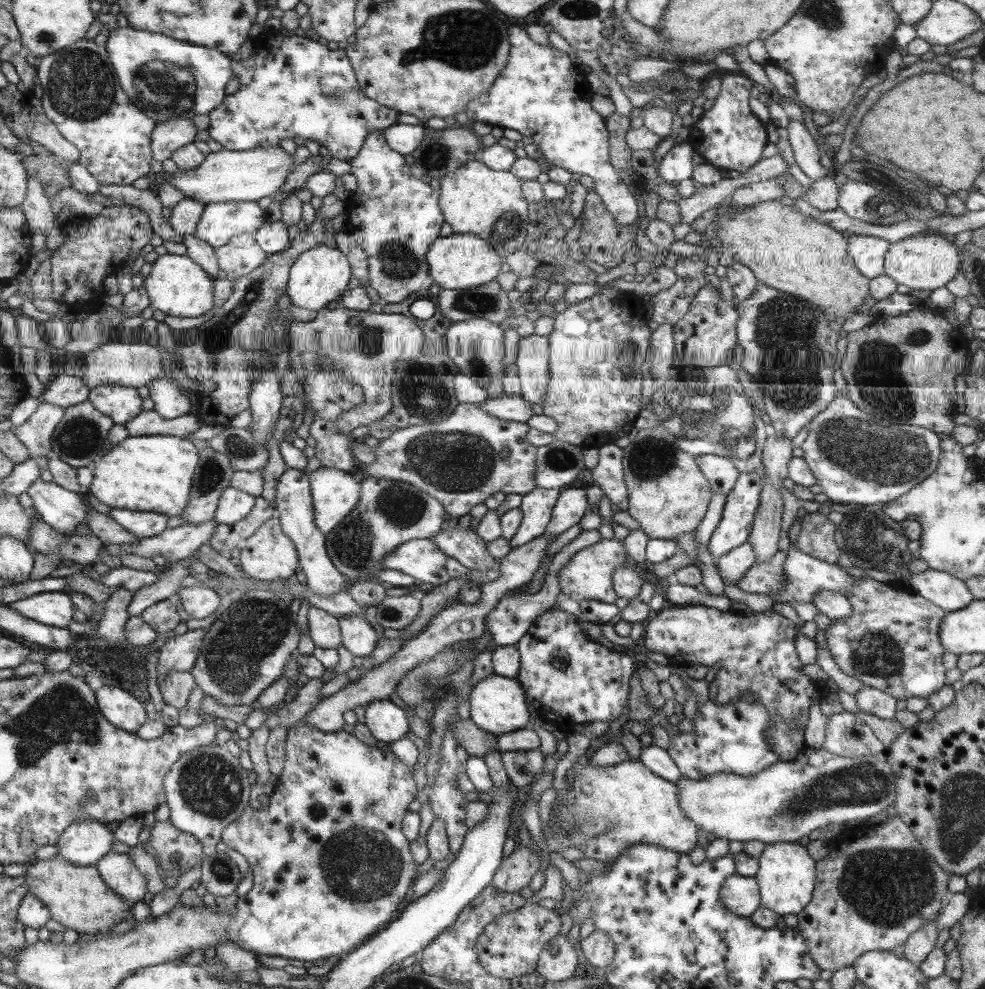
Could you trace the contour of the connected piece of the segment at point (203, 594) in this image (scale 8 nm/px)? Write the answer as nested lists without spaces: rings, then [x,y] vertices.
[[[205,584],[179,588],[181,606],[191,619],[204,619],[214,615],[219,606],[219,597]]]

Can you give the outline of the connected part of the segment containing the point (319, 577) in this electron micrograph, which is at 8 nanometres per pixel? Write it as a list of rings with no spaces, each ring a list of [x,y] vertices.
[[[288,467],[284,470],[284,473],[279,477],[278,483],[276,484],[275,506],[275,516],[277,516],[281,521],[282,531],[290,537],[291,542],[297,549],[300,570],[306,576],[305,584],[308,586],[308,589],[315,594],[323,595],[324,597],[329,596],[330,594],[335,594],[335,592],[346,590],[349,582],[345,582],[343,580],[343,575],[333,566],[332,560],[329,558],[329,555],[325,550],[325,536],[315,526],[312,498],[310,495],[310,484],[306,472]]]

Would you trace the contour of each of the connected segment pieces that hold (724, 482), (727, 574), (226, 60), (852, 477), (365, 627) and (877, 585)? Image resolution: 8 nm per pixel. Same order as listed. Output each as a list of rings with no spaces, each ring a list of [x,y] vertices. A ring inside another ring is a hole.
[[[699,455],[694,457],[703,476],[710,483],[712,494],[726,494],[733,488],[740,473],[729,457],[719,455]]]
[[[747,542],[740,544],[716,558],[715,566],[718,575],[725,585],[732,584],[736,586],[736,580],[741,578],[746,568],[756,563],[755,557],[751,544]]]
[[[117,27],[109,32],[107,43],[105,44],[109,51],[110,59],[116,68],[119,82],[121,83],[122,89],[130,96],[132,103],[136,106],[142,106],[144,111],[143,114],[149,119],[153,120],[154,123],[167,122],[170,118],[191,118],[194,114],[207,114],[209,111],[213,111],[214,108],[219,106],[219,103],[227,95],[227,91],[231,87],[231,78],[233,76],[233,69],[230,67],[233,58],[227,57],[223,53],[219,53],[218,49],[205,48],[199,45],[189,44],[182,40],[175,40],[173,37],[165,36],[163,33],[144,31],[143,29],[136,29],[127,27]]]
[[[845,389],[839,391],[836,399],[832,400],[825,410],[818,412],[805,428],[807,436],[800,446],[801,458],[830,504],[889,503],[889,500],[905,495],[916,484],[929,481],[929,476],[938,466],[938,456],[941,454],[941,438],[937,433],[919,426],[891,424],[872,417],[869,413],[863,414],[859,407],[847,398]]]
[[[349,615],[339,617],[341,645],[353,654],[365,660],[377,644],[377,634],[363,617]]]
[[[855,578],[854,587],[849,587],[842,595],[850,602],[851,612],[843,620],[829,620],[825,631],[825,644],[831,660],[837,669],[847,676],[859,680],[859,683],[897,700],[907,698],[927,698],[945,686],[945,668],[943,667],[943,644],[940,640],[940,628],[946,612],[931,604],[925,597],[910,592],[900,582],[892,586],[884,585],[875,579]]]

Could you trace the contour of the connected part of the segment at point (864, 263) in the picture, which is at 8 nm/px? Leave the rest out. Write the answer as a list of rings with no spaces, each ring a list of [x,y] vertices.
[[[850,235],[846,243],[849,245],[849,257],[863,277],[871,280],[884,274],[889,242],[881,237]]]

